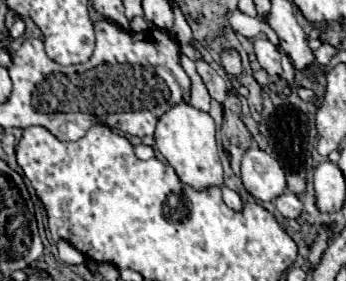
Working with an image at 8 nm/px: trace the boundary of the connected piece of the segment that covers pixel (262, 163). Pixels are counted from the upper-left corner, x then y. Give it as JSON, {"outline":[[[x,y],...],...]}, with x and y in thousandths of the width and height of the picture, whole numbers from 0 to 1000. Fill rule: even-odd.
{"outline":[[[714,530],[697,573],[697,644],[708,673],[760,722],[777,722],[829,680],[824,609],[806,573],[760,530]]]}

